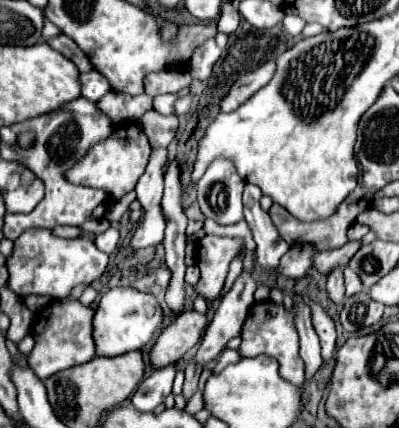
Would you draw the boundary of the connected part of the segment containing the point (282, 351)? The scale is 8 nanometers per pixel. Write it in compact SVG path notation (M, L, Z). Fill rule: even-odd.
M271 299L253 303L247 313L247 319L243 323L243 329L239 333L239 337L241 337L239 355L241 357L257 357L257 355L273 357L279 363L279 375L287 383L301 387L303 385L303 361L299 357L299 335L297 335L294 323L289 321L291 321L291 317L289 309L285 305Z

